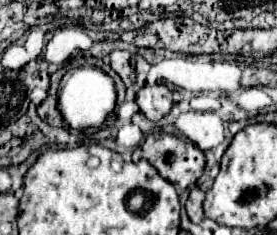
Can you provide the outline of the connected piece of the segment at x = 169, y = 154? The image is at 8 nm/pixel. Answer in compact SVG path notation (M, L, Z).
M169 132L151 134L133 150L133 160L147 160L161 178L175 184L179 192L195 184L205 168L205 156L191 140Z

